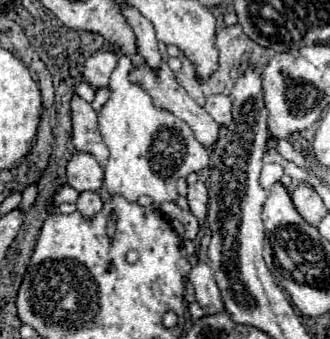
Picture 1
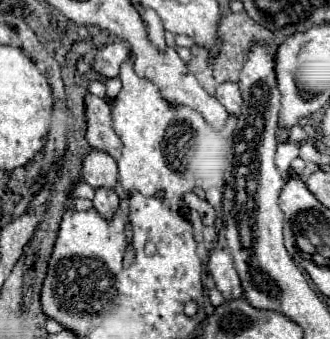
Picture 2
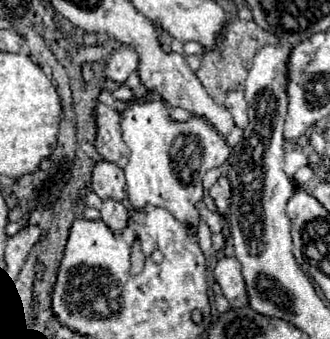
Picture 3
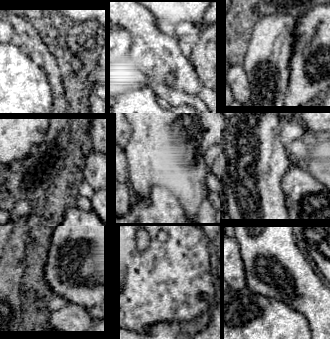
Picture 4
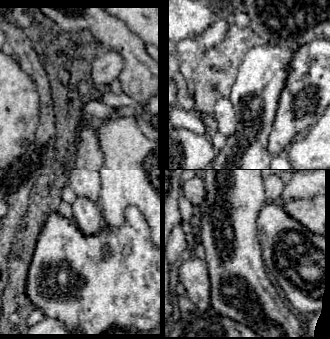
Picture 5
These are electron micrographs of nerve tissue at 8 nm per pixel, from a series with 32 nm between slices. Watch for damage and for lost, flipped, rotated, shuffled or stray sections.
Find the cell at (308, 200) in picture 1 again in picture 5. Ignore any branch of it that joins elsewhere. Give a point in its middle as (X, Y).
(314, 215)

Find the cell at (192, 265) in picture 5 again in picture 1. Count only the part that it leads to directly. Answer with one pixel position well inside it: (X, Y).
(203, 282)

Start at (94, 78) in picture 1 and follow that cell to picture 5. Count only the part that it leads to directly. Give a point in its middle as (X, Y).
(108, 67)

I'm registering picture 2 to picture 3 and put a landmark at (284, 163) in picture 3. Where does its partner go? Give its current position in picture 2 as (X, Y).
(277, 156)

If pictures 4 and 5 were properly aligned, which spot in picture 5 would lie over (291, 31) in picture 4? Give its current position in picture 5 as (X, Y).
(280, 65)

